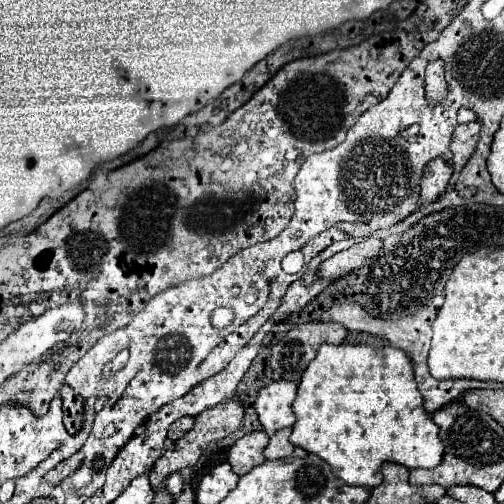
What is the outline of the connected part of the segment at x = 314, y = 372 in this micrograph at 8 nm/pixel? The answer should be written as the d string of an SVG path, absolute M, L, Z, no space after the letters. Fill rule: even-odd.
M324 344L306 368L292 406L298 420L290 442L318 454L350 486L376 488L382 482L380 466L384 462L396 462L410 470L430 470L442 462L444 444L438 438L438 426L424 410L414 368L404 350Z

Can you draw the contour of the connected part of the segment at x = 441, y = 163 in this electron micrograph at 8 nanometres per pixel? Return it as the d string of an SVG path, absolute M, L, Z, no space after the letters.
M434 158L426 164L424 176L422 176L422 200L434 202L448 186L448 180L452 176L452 164L444 158Z

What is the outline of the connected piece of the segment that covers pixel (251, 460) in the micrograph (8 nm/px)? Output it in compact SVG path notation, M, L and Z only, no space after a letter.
M264 430L260 432L250 432L246 436L242 436L228 452L228 462L232 466L232 470L242 476L246 472L250 472L254 466L260 466L266 462L264 458L264 448L268 444L268 434Z

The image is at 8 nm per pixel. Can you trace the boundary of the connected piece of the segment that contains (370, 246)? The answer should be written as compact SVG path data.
M368 238L364 242L354 244L352 248L334 254L332 258L328 258L326 262L322 262L320 272L322 278L338 278L338 276L346 276L350 272L354 272L358 266L362 266L370 256L376 256L382 248L382 240L376 238Z

